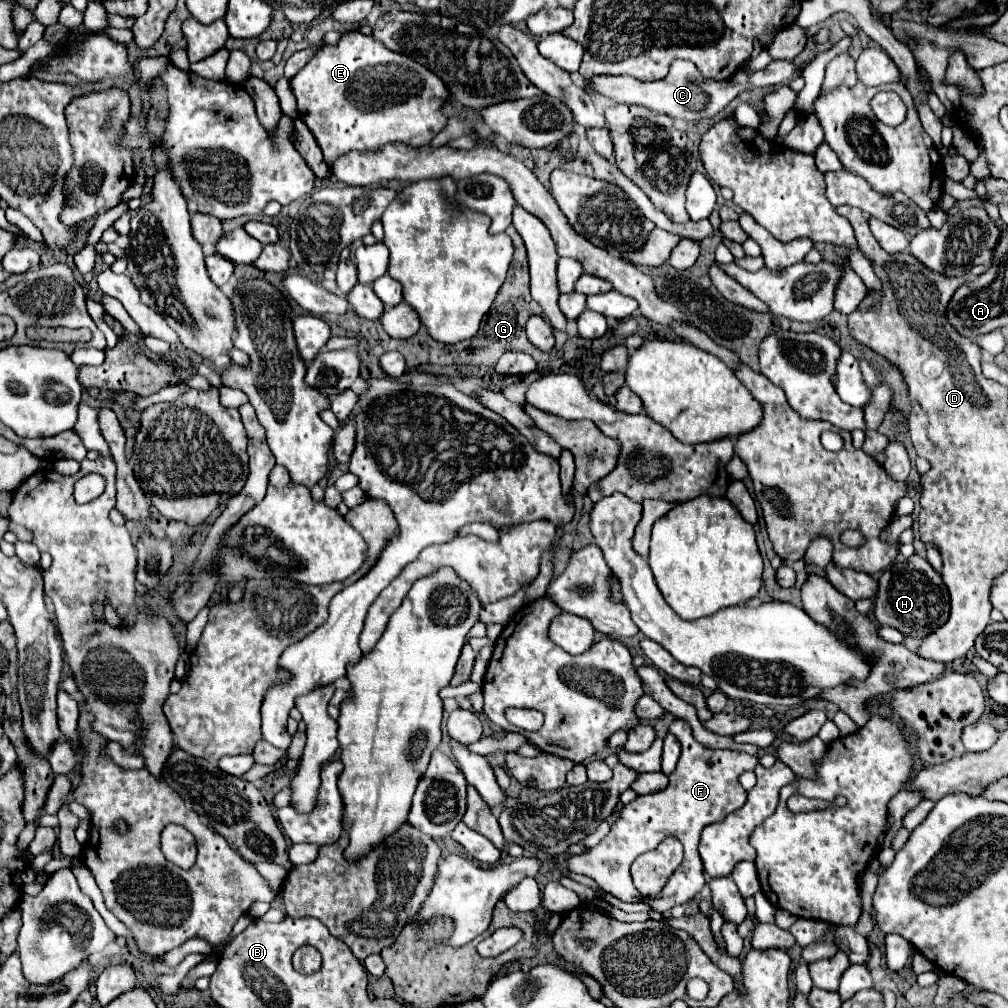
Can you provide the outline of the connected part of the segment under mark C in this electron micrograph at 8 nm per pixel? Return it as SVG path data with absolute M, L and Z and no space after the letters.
M673 60L667 78L661 82L637 82L631 76L595 76L595 78L589 78L589 81L594 90L591 97L597 110L613 104L641 104L649 110L667 114L667 116L677 118L677 120L697 122L701 118L713 118L735 96L739 96L745 90L761 88L761 86L773 86L773 84L787 84L795 72L797 72L797 66L793 62L777 60L777 62L771 62L769 66L765 66L763 70L755 72L751 76L747 76L747 74L743 74L743 70L739 70L737 74L733 74L727 80L709 80L709 78L701 76L701 72L695 68L693 62Z

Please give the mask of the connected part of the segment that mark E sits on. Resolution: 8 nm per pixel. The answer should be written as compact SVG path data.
M347 32L335 46L323 46L317 56L313 56L313 60L309 60L309 64L291 80L291 90L297 98L299 116L313 132L327 164L333 164L349 150L377 150L391 142L427 146L447 124L447 116L441 108L451 96L445 82L431 70L409 56L387 50L381 42L375 42L371 36L361 32Z

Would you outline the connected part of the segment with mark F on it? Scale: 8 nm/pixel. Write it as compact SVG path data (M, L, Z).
M675 720L669 732L673 732L683 746L677 768L669 776L669 786L661 792L637 796L631 804L623 806L619 818L611 824L609 834L597 846L587 848L583 854L571 856L567 860L571 872L591 878L603 892L609 892L623 902L637 902L645 898L639 894L639 890L631 882L629 868L633 860L639 854L657 848L663 838L667 836L677 838L685 848L685 860L675 870L669 884L657 896L649 898L649 904L655 904L655 910L661 914L671 910L677 904L689 902L705 886L707 882L705 870L697 850L701 830L717 820L723 820L725 816L729 816L731 812L735 812L737 808L745 804L747 792L743 790L737 778L741 772L753 770L757 764L757 756L749 756L733 750L709 750L701 746L693 738L689 724L683 720Z

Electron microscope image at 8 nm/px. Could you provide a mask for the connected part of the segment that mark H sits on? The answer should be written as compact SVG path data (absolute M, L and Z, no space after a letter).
M913 554L905 562L895 562L879 578L879 594L875 598L875 618L881 626L891 626L907 636L925 638L945 624L949 618L949 592L941 580L941 574L933 566Z

